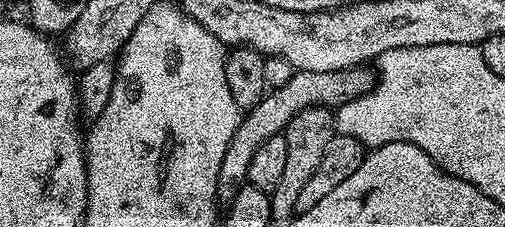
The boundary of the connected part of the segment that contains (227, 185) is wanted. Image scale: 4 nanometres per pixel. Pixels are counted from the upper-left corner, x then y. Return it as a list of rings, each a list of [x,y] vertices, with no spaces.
[[[360,66],[339,69],[331,73],[294,71],[293,76],[287,82],[283,82],[283,86],[266,91],[265,97],[242,115],[240,126],[235,130],[231,142],[227,142],[223,162],[219,162],[218,201],[232,200],[233,195],[248,181],[251,158],[255,158],[255,150],[259,150],[259,146],[263,146],[263,142],[267,142],[267,138],[282,135],[286,126],[291,122],[291,118],[295,118],[295,114],[308,108],[335,110],[341,104],[351,102],[370,92],[374,83],[374,73],[368,67]]]

